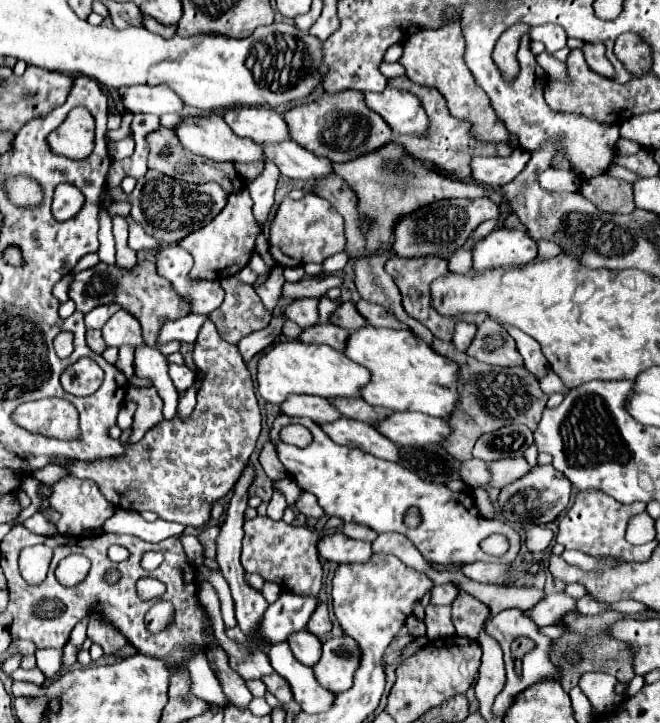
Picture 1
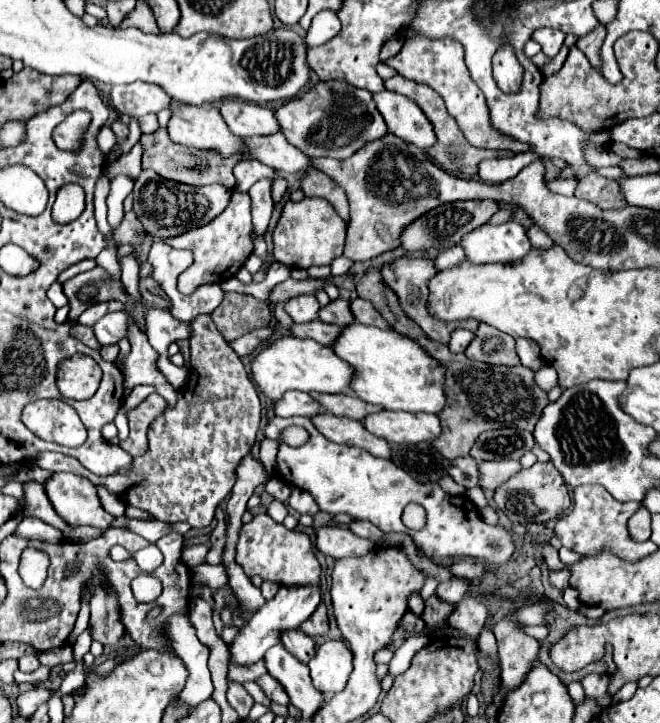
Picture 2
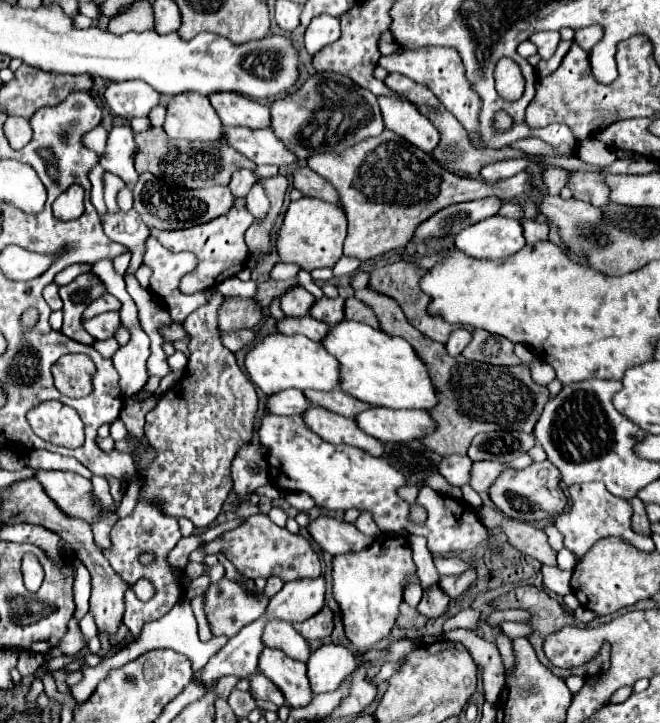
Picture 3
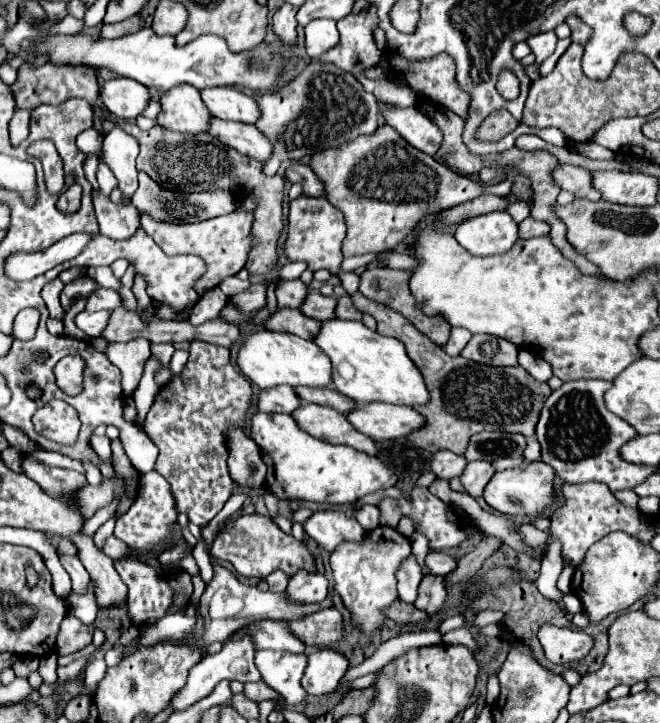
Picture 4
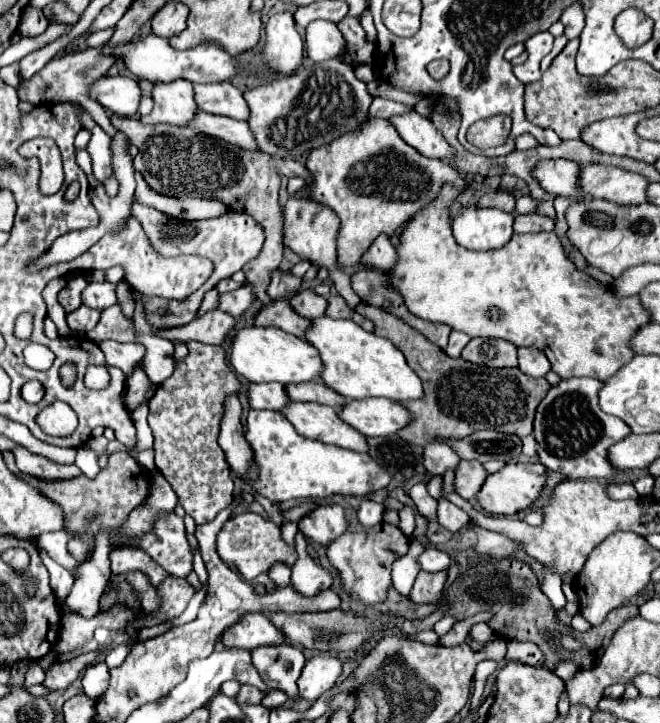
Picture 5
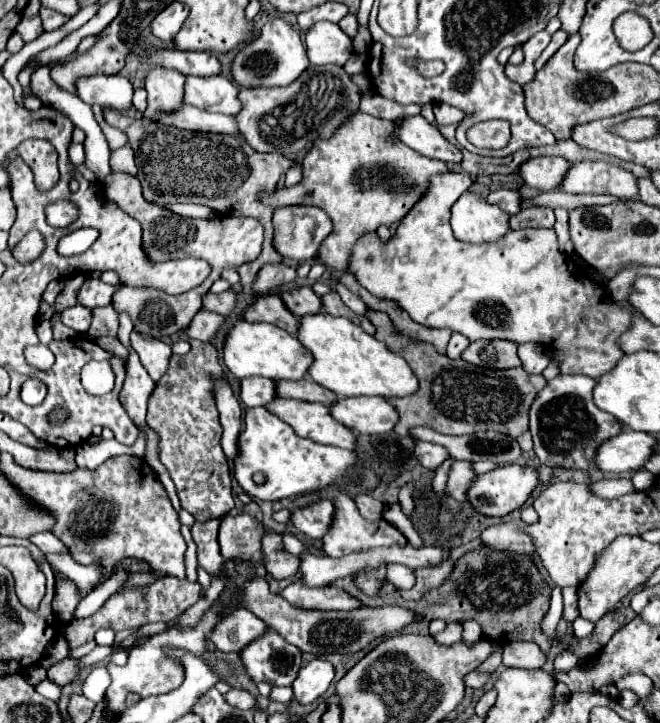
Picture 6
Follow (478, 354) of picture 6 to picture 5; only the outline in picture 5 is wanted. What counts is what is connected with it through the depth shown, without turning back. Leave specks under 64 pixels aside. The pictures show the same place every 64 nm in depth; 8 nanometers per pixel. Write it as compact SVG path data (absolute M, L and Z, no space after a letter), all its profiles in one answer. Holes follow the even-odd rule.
M472 338L468 346L462 350L462 358L472 364L482 364L490 368L518 366L516 346L496 338Z

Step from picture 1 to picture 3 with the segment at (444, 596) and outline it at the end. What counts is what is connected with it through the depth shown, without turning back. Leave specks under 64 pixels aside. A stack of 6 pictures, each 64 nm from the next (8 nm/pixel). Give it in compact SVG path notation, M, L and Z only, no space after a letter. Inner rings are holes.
M468 560L468 570L458 574L458 576L442 576L440 578L440 588L450 596L450 598L456 598L460 596L470 584L472 580L476 578L476 562L474 560Z

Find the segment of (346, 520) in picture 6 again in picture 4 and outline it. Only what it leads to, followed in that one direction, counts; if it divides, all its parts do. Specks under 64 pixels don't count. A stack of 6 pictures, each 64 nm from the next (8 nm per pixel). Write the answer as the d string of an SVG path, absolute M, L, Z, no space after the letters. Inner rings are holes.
M378 526L374 528L372 532L366 532L364 540L362 542L344 542L340 544L340 548L336 548L332 554L330 554L330 566L332 566L332 572L334 572L334 580L336 580L336 592L342 596L346 608L350 612L354 612L354 622L360 626L362 632L366 634L374 634L378 630L378 626L382 624L384 620L384 608L390 606L396 598L398 598L398 592L396 592L396 576L394 572L398 570L400 562L410 554L410 540L396 532L394 528L388 528L388 526Z

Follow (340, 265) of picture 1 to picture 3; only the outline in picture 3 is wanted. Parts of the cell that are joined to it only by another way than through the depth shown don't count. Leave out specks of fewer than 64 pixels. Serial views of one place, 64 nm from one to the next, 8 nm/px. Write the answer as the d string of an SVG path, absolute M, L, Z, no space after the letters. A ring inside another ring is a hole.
M342 256L340 262L338 262L336 268L334 268L334 276L346 276L346 274L352 274L352 272L356 272L360 266L362 266L362 260Z

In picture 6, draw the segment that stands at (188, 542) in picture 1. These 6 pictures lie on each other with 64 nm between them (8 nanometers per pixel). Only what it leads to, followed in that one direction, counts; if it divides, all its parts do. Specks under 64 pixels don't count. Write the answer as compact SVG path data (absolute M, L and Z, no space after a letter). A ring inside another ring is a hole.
M248 514L222 516L220 518L220 552L224 558L252 560L254 564L262 564L260 538L264 534L264 526L258 524Z

